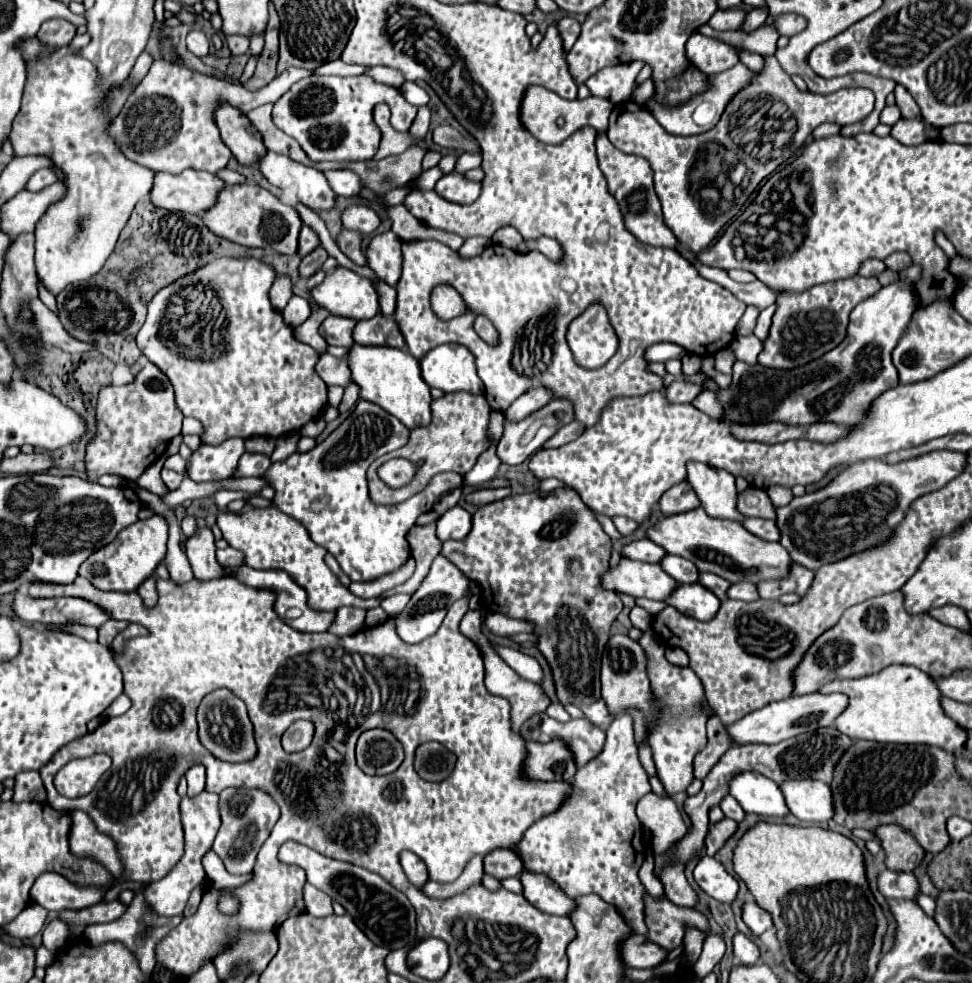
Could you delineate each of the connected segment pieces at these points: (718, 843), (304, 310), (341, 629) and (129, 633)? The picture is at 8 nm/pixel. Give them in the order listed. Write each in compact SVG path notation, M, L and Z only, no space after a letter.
M723 819L715 825L709 827L709 833L707 833L707 839L705 839L705 849L707 849L707 855L713 857L725 843L727 839L737 831L737 823L733 823L731 819Z
M291 297L291 301L287 303L287 307L281 311L285 323L289 327L299 327L301 323L307 321L307 317L311 315L311 307L309 307L309 301L303 299L303 297Z
M341 607L335 613L335 621L331 623L331 633L337 635L337 637L343 637L343 635L352 635L360 631L365 623L366 611L353 607Z
M131 623L125 631L121 631L121 633L115 637L115 641L113 641L113 649L119 651L119 649L123 647L123 641L127 641L127 639L131 639L131 637L137 637L137 635L149 635L149 631L147 631L143 625Z

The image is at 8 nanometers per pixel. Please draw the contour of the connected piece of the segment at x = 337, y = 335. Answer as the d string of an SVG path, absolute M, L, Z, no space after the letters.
M329 315L323 325L321 325L321 335L329 345L339 345L339 347L351 347L353 341L353 329L357 321L349 317L339 317L339 315Z

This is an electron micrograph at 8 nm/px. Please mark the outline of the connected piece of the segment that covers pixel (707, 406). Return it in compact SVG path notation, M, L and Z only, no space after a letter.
M703 391L695 401L693 405L697 409L701 409L703 413L707 413L709 417L713 419L721 419L723 417L723 411L721 411L721 403L717 401L717 393L715 391Z

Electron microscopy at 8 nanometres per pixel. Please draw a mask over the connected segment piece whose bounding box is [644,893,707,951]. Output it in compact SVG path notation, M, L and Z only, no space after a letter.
M645 893L645 923L647 923L647 937L661 945L663 949L675 949L683 943L683 927L699 927L701 931L707 931L707 919L697 913L695 909L677 907L667 897L653 901L648 893Z

